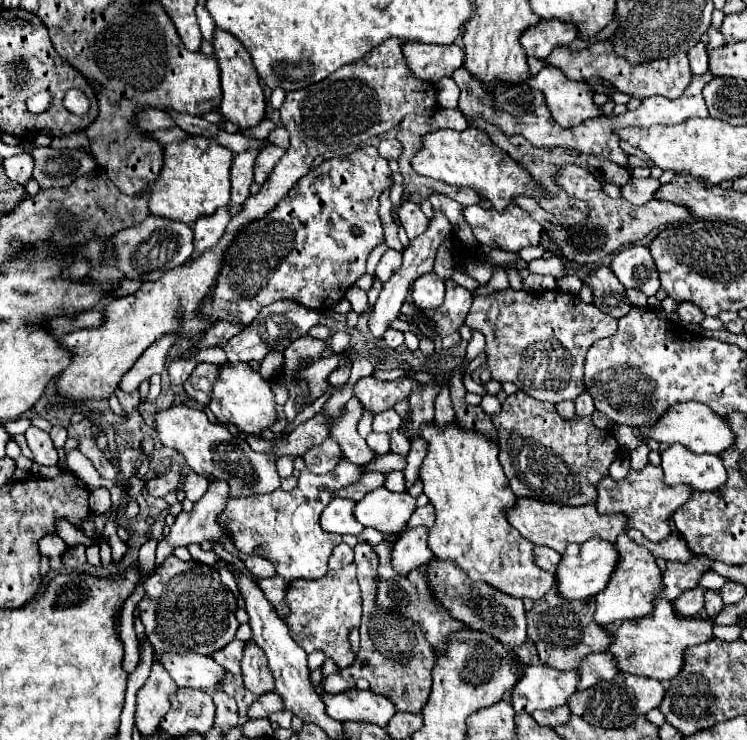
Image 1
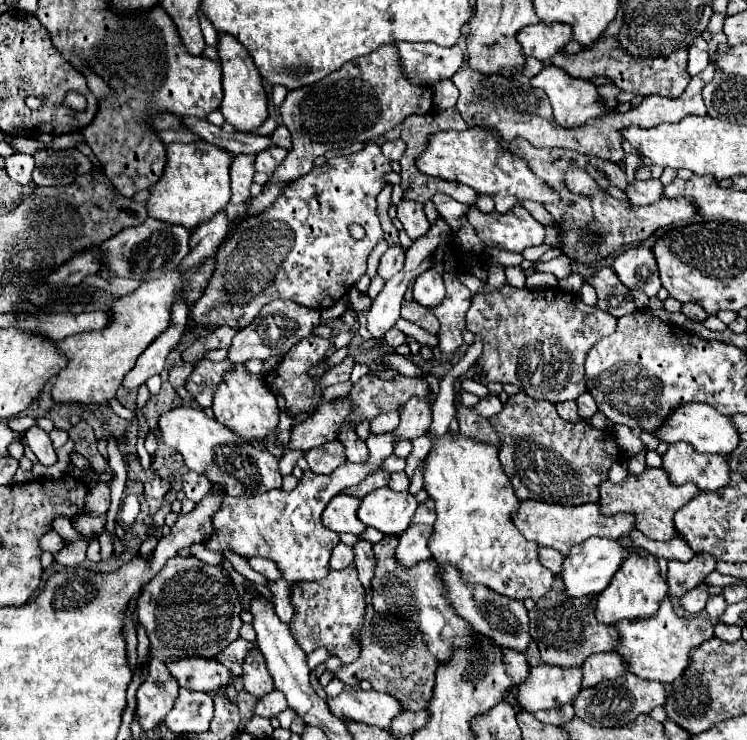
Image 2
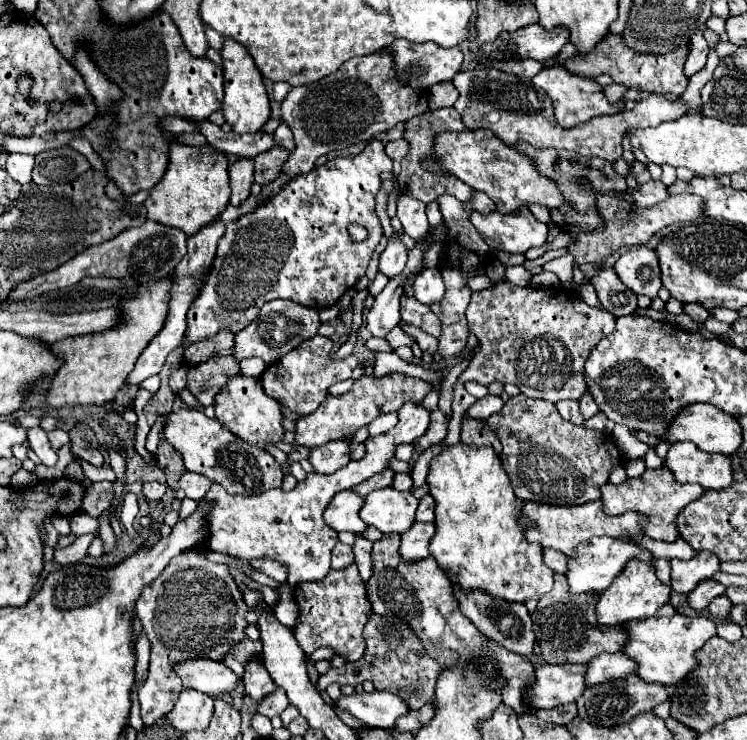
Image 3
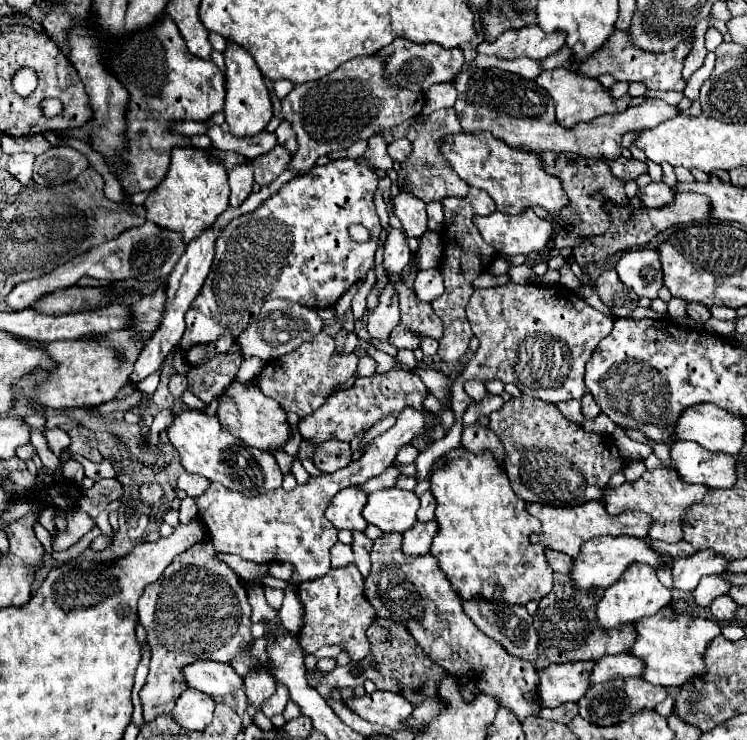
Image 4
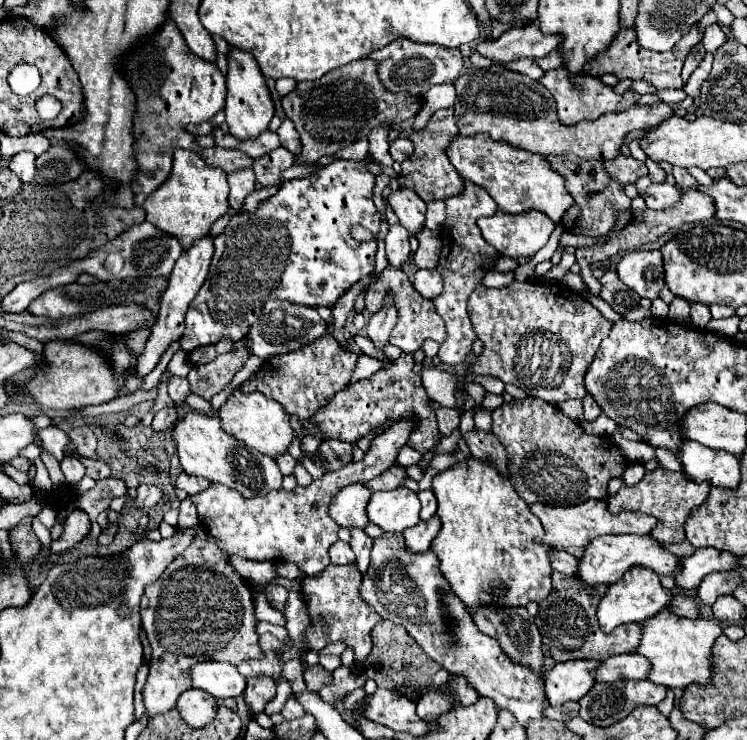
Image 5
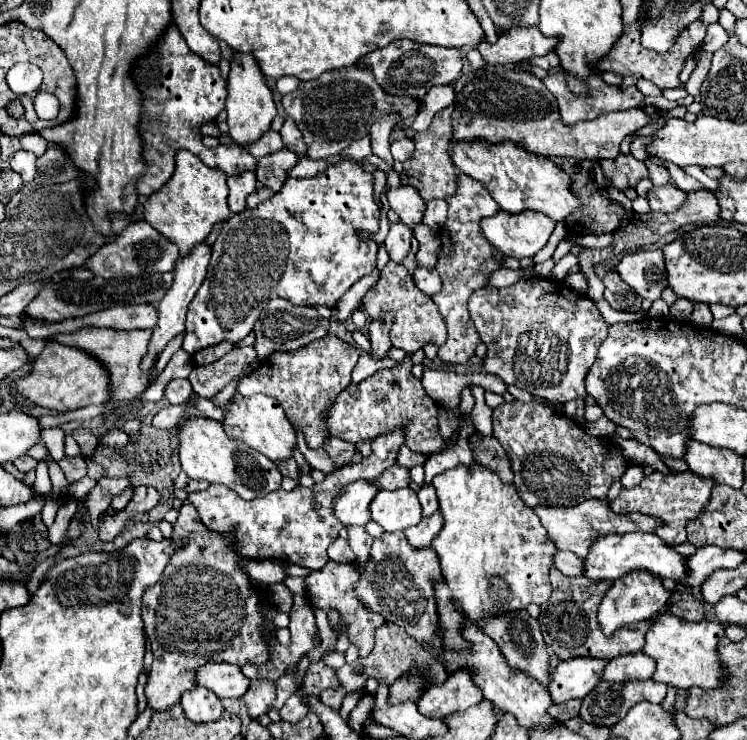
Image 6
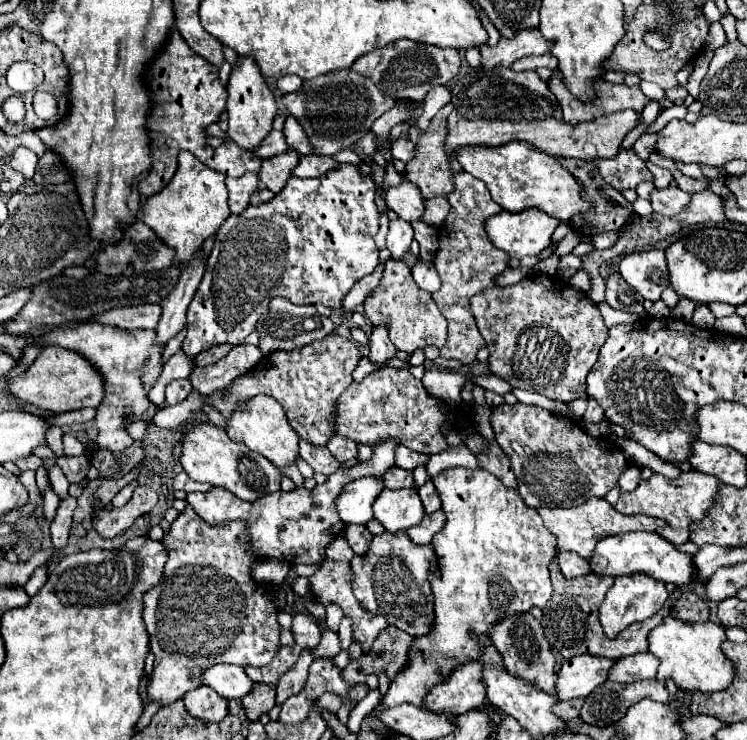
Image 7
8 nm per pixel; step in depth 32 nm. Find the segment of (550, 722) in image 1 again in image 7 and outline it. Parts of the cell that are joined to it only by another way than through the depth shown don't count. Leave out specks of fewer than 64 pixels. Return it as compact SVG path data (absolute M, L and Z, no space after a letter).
M574 698L574 700L568 700L568 702L558 702L556 706L552 706L552 712L554 712L560 720L568 722L568 720L572 720L572 718L576 718L576 716L580 714L582 704L584 704L582 698Z

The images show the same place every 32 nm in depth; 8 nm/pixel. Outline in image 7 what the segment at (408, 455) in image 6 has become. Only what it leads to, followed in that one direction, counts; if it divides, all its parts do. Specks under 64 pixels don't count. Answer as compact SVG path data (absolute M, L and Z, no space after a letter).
M400 446L396 450L396 466L400 466L400 468L414 470L416 466L424 466L426 462L428 462L428 456L420 454L420 452L412 452L406 446Z

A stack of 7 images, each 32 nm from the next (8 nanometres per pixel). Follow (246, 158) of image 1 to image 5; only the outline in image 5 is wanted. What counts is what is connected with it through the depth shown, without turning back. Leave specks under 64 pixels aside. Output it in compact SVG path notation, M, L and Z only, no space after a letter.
M240 168L228 174L228 184L230 184L230 208L240 210L244 204L244 198L254 190L256 178L252 168Z

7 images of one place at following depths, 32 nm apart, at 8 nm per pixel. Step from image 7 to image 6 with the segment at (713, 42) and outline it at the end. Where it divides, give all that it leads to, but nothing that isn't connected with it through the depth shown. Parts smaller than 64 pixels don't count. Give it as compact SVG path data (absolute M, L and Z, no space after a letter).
M715 22L707 27L702 48L704 51L714 53L716 50L720 49L724 44L726 44L728 40L729 37L724 28L722 28L719 22Z

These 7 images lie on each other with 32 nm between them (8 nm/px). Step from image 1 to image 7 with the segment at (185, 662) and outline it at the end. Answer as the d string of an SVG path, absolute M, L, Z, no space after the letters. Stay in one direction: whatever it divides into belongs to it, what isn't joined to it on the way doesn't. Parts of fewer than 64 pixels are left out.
M216 664L200 674L204 686L216 690L222 698L242 698L252 690L252 680L246 676L242 666L234 664Z

